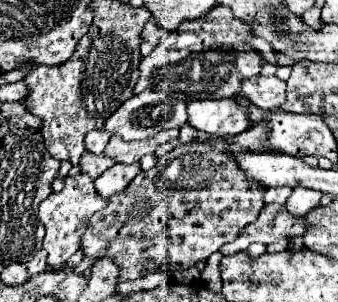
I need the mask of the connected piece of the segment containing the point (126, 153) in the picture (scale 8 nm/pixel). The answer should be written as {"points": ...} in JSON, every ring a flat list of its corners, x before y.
{"points":[[162,134,138,140,138,142,124,142,118,136,112,136,110,142,106,144,104,156,110,156,114,162,124,162,124,164,134,164,138,162,144,154,152,154,156,146,162,144]]}

